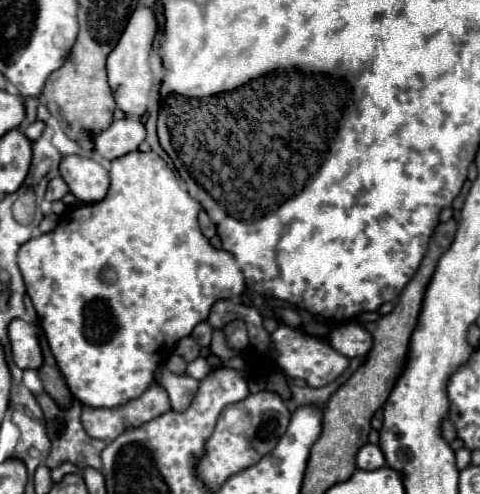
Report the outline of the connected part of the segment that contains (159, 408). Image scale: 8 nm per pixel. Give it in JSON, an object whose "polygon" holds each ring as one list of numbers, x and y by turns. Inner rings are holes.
{"polygon":[[150,384,148,390,134,400,116,408,82,406,82,424,86,432,98,440,114,440,126,428,138,428,172,410,168,392,160,384]]}

